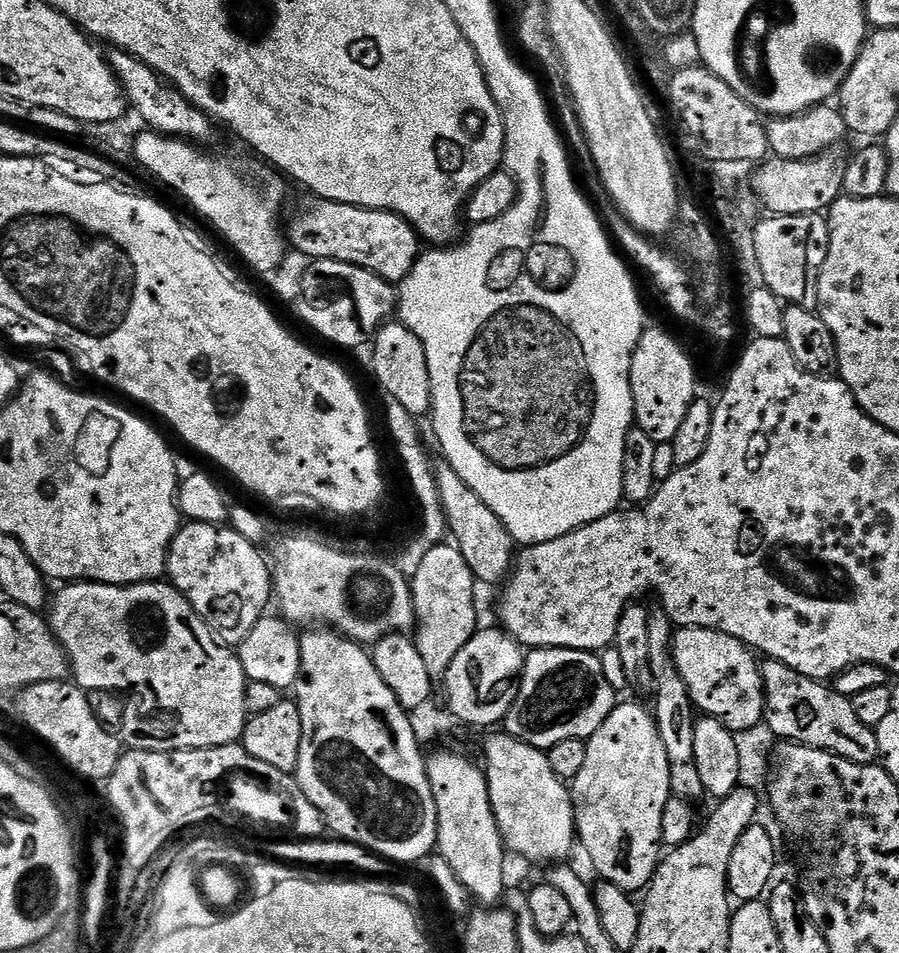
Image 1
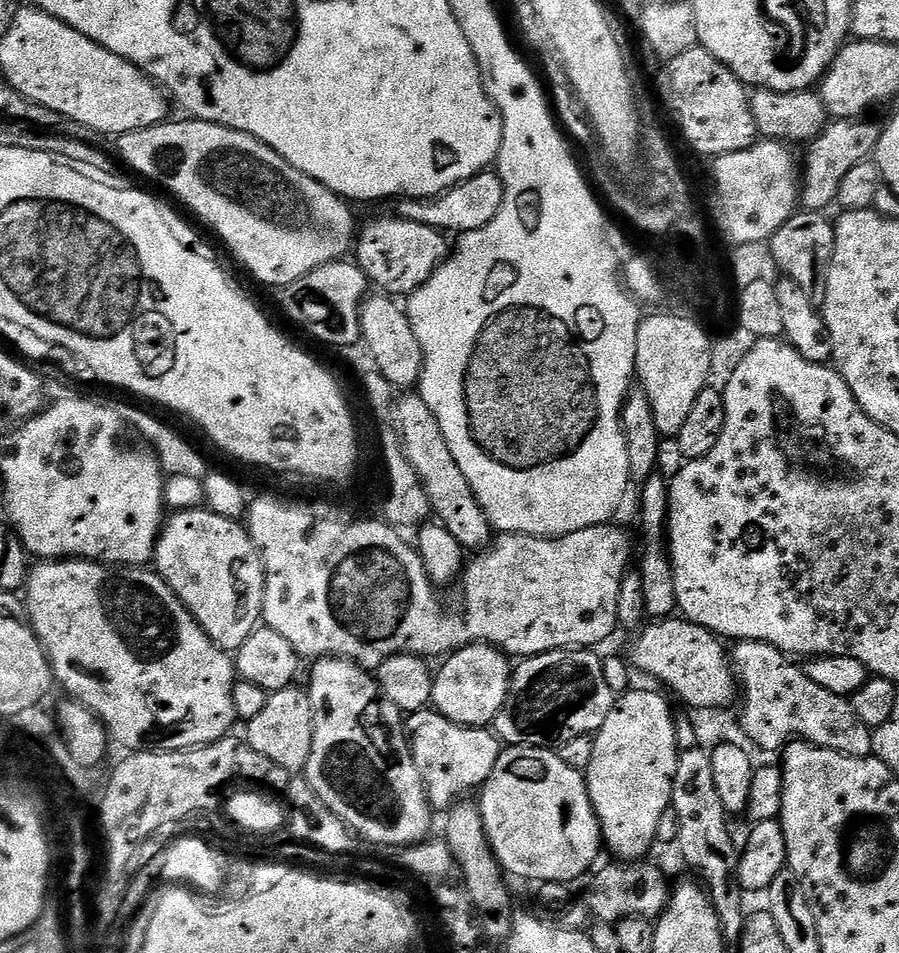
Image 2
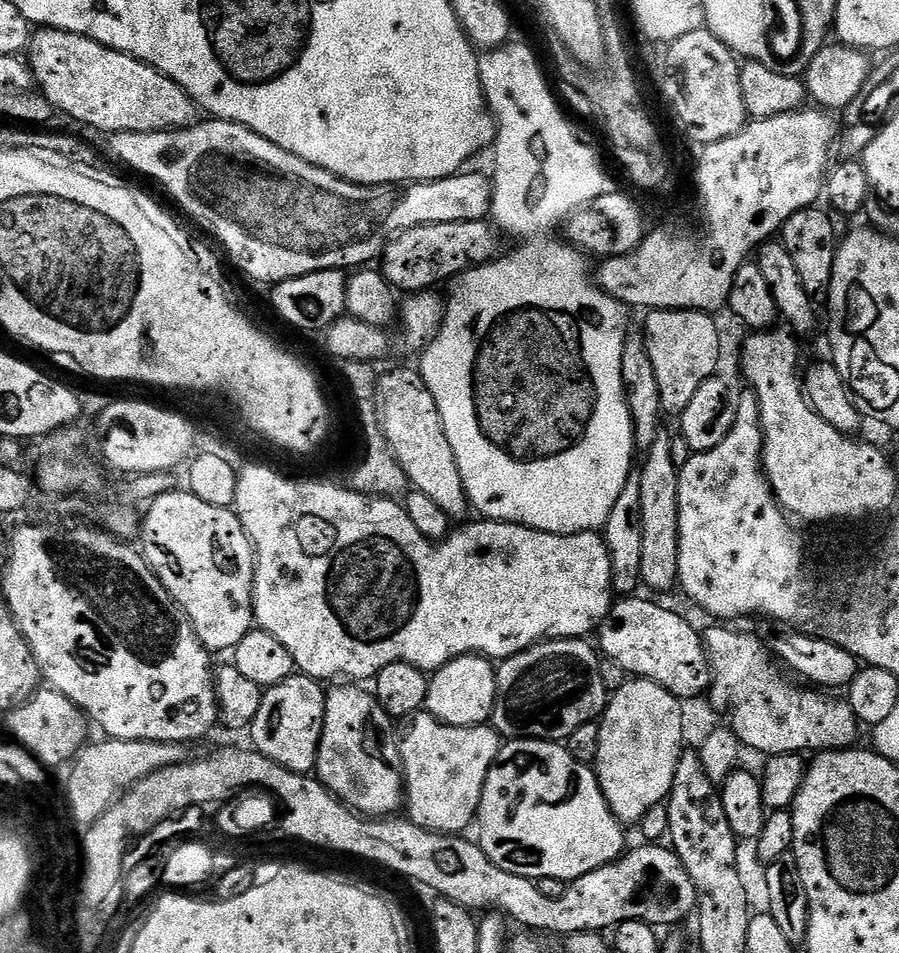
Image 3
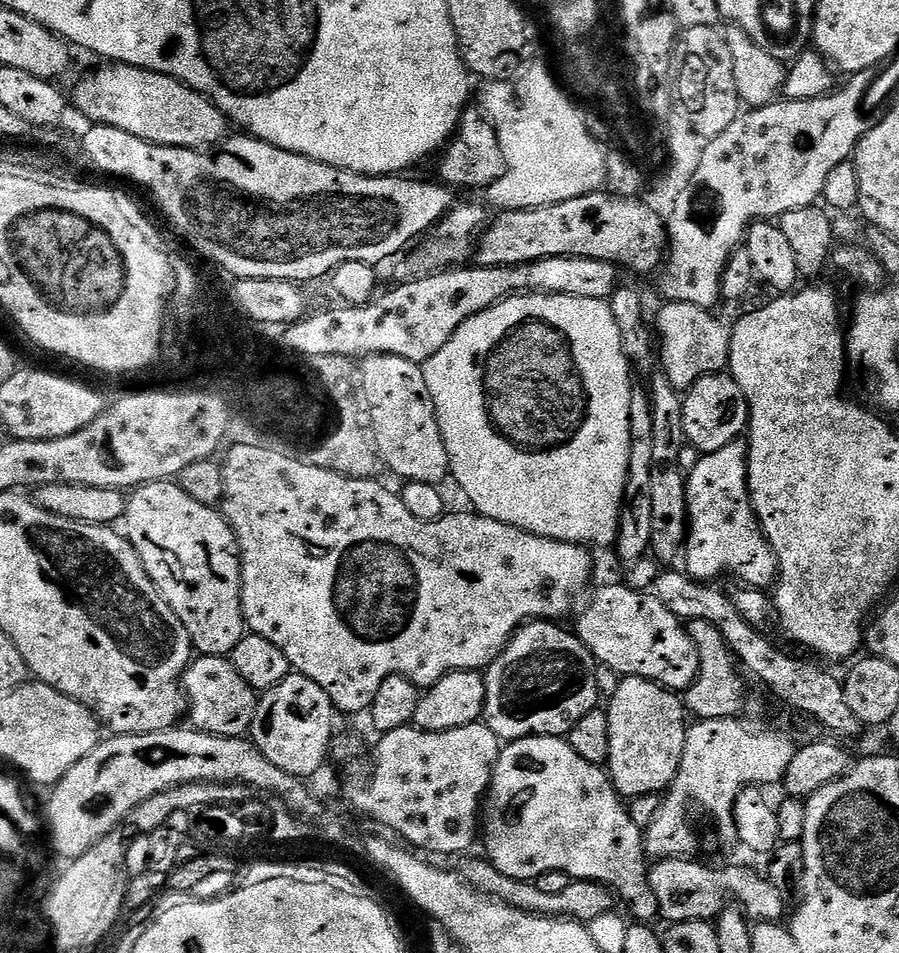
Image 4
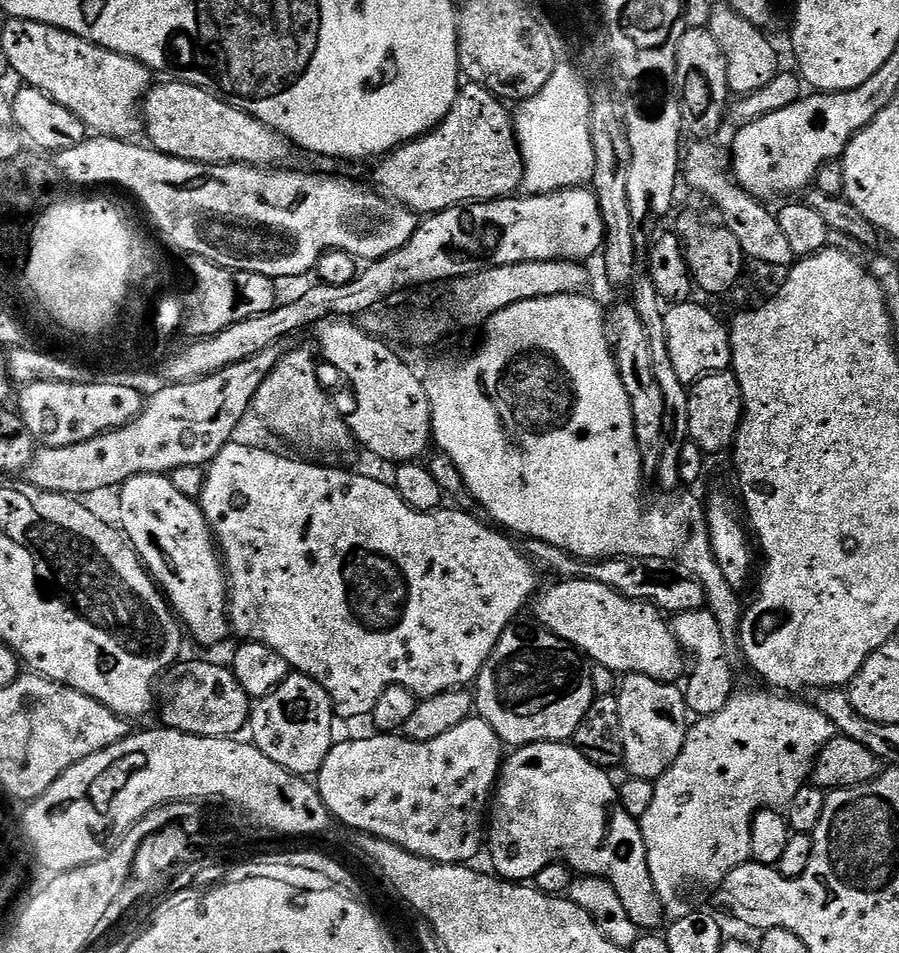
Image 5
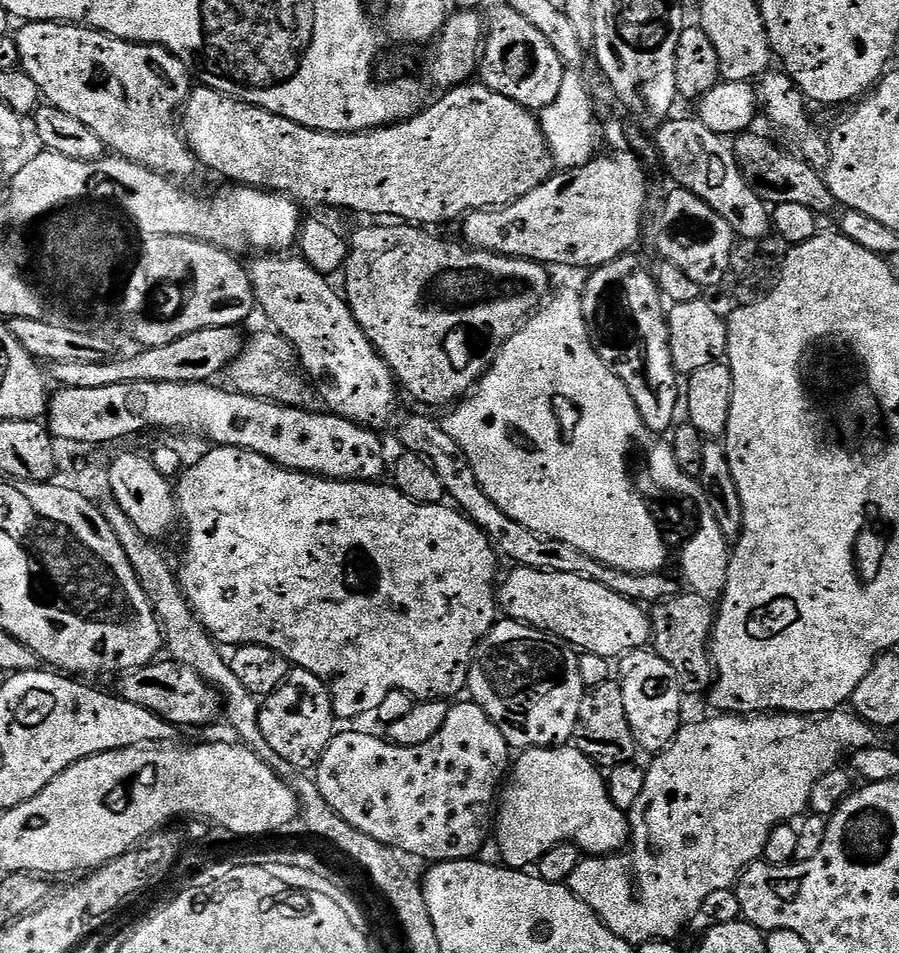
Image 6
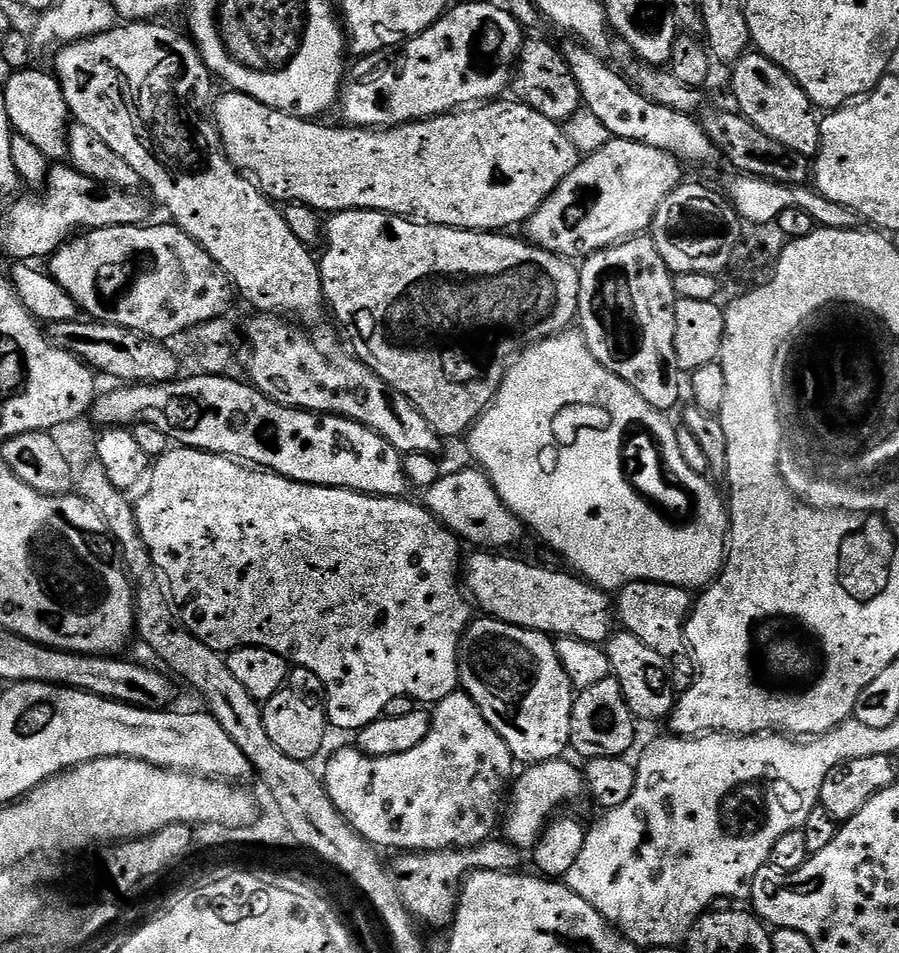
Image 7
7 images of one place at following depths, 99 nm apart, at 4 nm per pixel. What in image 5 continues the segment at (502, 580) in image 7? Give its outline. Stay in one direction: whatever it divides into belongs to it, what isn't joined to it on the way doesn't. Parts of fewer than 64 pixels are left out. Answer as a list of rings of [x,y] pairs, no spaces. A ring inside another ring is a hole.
[[[561,579],[552,583],[556,584],[550,585],[545,592],[543,589],[534,600],[537,620],[535,623],[543,631],[553,632],[555,636],[562,638],[577,652],[587,657],[592,664],[601,664],[617,674],[649,676],[665,682],[679,681],[679,676],[685,675],[686,653],[680,647],[676,635],[672,633],[672,625],[666,619],[665,613],[659,608],[655,608],[646,600],[627,600],[622,594],[610,590],[610,586],[602,586],[593,580]]]

